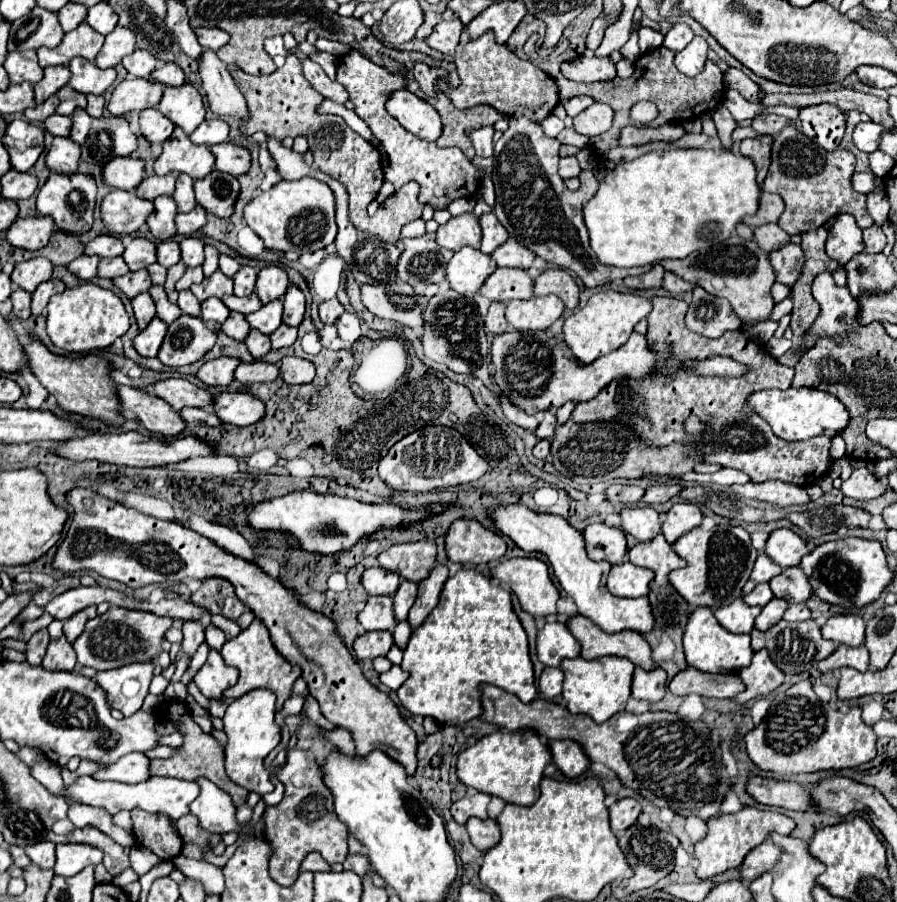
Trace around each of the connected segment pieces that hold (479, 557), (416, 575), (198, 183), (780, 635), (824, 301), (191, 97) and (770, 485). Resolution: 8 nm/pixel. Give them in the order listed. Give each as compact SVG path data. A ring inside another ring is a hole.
M461 518L451 524L445 536L447 558L457 564L487 564L505 554L505 542L477 520Z
M421 540L421 542L409 542L409 544L397 544L379 554L379 566L391 572L397 572L399 576L421 582L429 576L431 568L435 566L435 542Z
M209 172L209 176L195 180L195 200L205 212L227 220L233 214L233 204L239 196L239 182L235 176L223 172Z
M813 618L803 620L803 622L785 622L785 620L781 620L775 626L771 626L767 632L753 630L751 638L753 638L753 642L751 642L753 652L759 652L761 648L767 648L775 666L781 668L785 674L791 674L791 676L799 674L799 672L805 672L815 662L825 660L827 656L831 656L837 650L837 644L833 644L831 640L825 640L821 636L821 628ZM789 666L791 666L791 670L789 670Z
M821 272L813 280L813 296L821 306L821 314L807 334L819 338L835 338L857 326L857 302L847 288L839 288L829 272Z
M185 82L183 86L167 86L157 110L167 116L175 126L183 128L185 134L191 134L205 120L205 106L199 90Z
M769 480L763 484L745 484L745 486L733 486L733 490L745 498L755 498L779 508L789 508L789 506L803 506L809 504L809 494L801 486L791 486L779 480Z

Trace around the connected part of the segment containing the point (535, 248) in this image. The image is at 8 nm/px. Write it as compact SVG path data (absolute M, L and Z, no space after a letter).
M509 118L509 128L495 144L495 168L491 180L495 184L495 206L493 212L497 220L505 226L511 240L517 240L525 248L529 248L535 256L541 256L545 262L557 264L563 270L575 272L585 286L595 288L609 284L617 278L641 276L651 270L645 268L611 268L597 264L595 254L589 246L587 228L583 224L581 206L593 198L597 192L599 181L590 170L582 170L580 188L571 192L563 186L563 178L557 172L559 162L559 140L543 134L543 128L525 118Z

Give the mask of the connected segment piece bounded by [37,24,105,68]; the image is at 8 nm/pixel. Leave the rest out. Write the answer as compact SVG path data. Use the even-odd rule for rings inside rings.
M81 24L79 28L67 32L59 46L39 48L37 50L39 64L41 64L41 68L59 66L59 64L67 66L71 62L71 58L75 58L75 56L93 62L103 46L103 40L105 40L105 36L95 32L89 24Z

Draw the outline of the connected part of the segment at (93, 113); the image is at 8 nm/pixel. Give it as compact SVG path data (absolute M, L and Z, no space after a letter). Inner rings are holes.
M89 94L87 96L87 114L91 116L91 118L99 118L101 116L101 112L103 112L103 104L105 104L105 100L103 100L103 96L93 96L93 94Z

